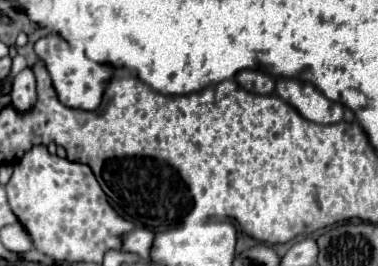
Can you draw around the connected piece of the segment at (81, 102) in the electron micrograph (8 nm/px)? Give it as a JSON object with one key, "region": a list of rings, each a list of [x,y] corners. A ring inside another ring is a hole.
{"region":[[[57,33],[39,39],[35,43],[35,53],[45,61],[49,75],[53,79],[53,87],[55,87],[63,105],[75,107],[75,109],[85,109],[85,111],[97,109],[97,105],[101,103],[101,97],[103,97],[105,83],[113,73],[111,67],[99,65],[99,63],[87,59],[85,55],[81,55],[79,59],[73,59],[73,47]]]}

